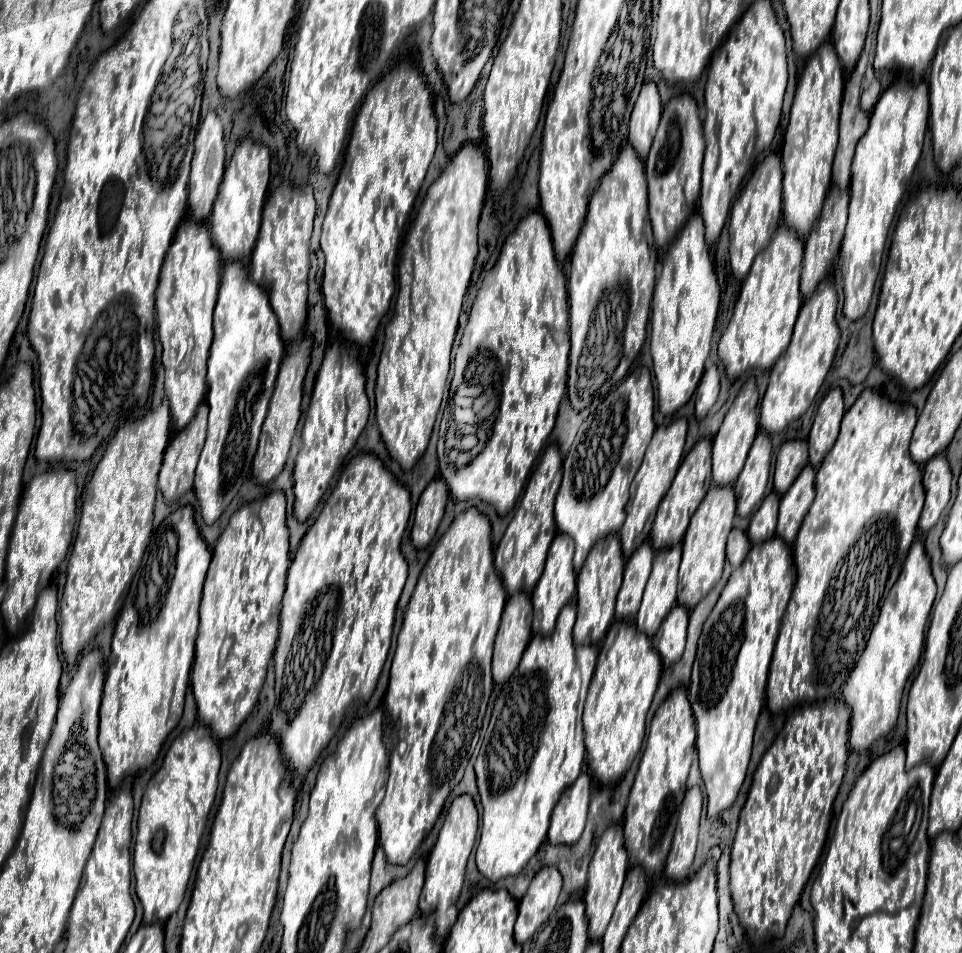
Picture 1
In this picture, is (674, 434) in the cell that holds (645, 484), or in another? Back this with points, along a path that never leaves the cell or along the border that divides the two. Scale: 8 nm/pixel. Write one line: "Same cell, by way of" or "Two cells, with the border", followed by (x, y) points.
Same cell, by way of (653, 457)

